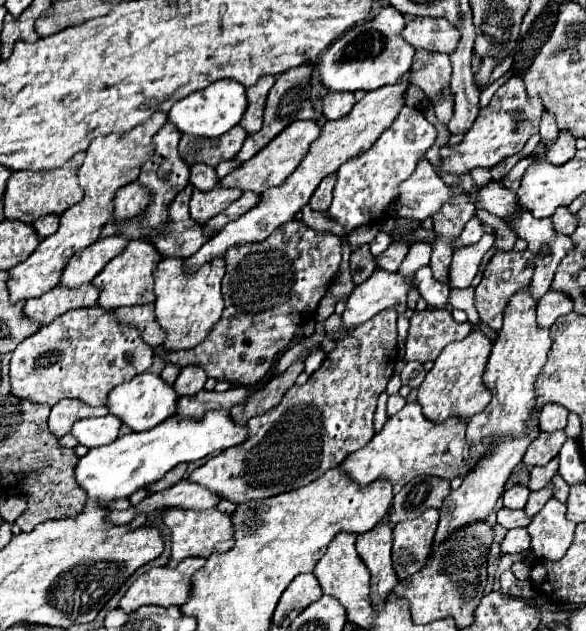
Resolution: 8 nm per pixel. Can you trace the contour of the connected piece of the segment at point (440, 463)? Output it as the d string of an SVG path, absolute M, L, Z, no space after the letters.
M416 401L406 403L404 409L392 415L386 421L384 429L376 433L366 447L352 453L340 465L340 469L360 485L388 479L394 485L394 493L398 493L416 475L432 475L446 481L452 481L454 477L466 477L476 463L474 453L470 453L470 447L466 443L466 425L468 421L460 417L450 417L442 423L434 423L424 417L422 407Z

